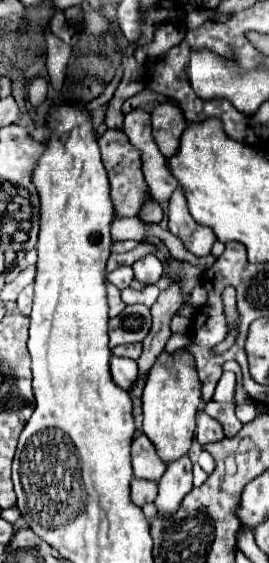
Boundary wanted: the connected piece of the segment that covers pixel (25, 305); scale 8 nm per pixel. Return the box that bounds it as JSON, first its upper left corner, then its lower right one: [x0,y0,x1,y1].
[18,286,34,314]

